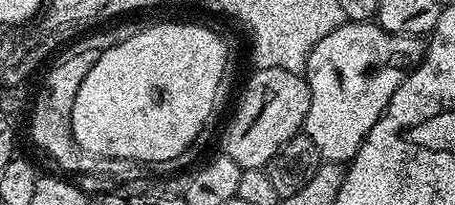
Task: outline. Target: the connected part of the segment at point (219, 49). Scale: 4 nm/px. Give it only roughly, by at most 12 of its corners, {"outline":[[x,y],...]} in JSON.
{"outline":[[204,25],[97,56],[74,139],[159,163],[193,148],[227,61]]}

